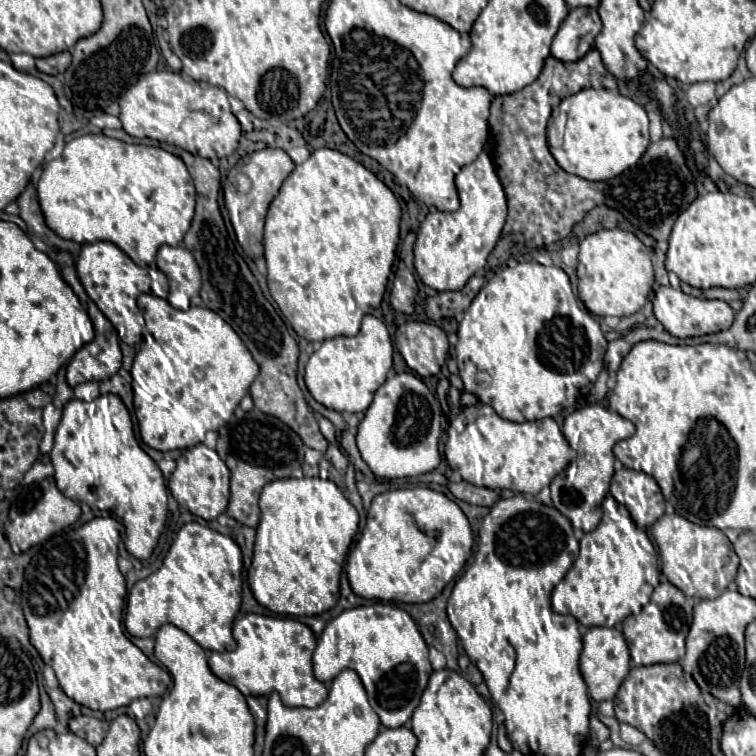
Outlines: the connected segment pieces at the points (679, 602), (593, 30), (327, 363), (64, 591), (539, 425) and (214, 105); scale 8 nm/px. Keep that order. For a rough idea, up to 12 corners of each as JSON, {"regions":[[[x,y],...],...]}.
{"regions":[[[662,580],[624,620],[634,664],[678,662],[692,606]],[[570,8],[552,56],[580,60],[602,30],[594,8]],[[364,316],[306,364],[314,400],[364,412],[392,368],[392,338]],[[118,522],[48,538],[26,568],[30,642],[92,710],[162,696],[122,632]],[[481,402],[444,454],[466,482],[536,494],[576,456],[554,418]],[[178,72],[142,76],[120,98],[134,138],[208,160],[238,148],[226,90]]]}

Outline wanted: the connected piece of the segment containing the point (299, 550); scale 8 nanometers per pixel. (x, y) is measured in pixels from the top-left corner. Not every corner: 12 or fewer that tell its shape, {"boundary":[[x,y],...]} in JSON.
{"boundary":[[322,478],[264,486],[248,582],[276,614],[338,602],[358,512]]}

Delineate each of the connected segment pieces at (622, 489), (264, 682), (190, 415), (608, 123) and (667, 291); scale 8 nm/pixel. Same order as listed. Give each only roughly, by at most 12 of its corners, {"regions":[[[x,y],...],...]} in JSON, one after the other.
{"regions":[[[622,468],[610,494],[628,508],[640,528],[666,508],[656,480]],[[244,614],[220,680],[286,706],[316,708],[316,636],[282,616]],[[140,294],[142,442],[196,446],[260,368],[216,312]],[[580,90],[546,129],[556,162],[586,180],[634,166],[649,118],[610,90]],[[662,286],[654,316],[678,338],[728,330],[724,300]]]}

